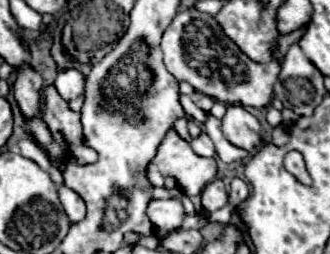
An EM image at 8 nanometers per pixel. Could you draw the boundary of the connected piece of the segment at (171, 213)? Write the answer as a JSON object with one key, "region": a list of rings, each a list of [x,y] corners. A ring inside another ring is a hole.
{"region":[[[152,199],[148,203],[148,219],[160,231],[172,231],[182,225],[184,209],[178,199]]]}

